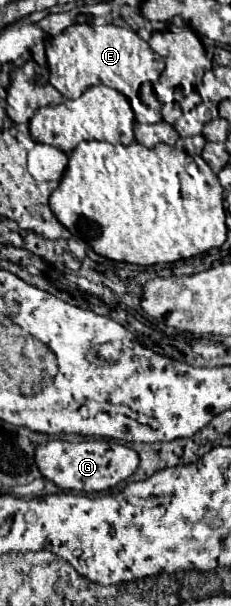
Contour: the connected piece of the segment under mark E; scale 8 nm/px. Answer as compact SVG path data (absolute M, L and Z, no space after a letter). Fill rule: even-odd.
M71 25L61 35L53 37L46 44L45 51L51 73L49 83L65 99L77 99L93 85L107 85L127 97L133 97L141 83L157 82L165 68L165 60L149 47L147 41L143 41L135 31L117 25Z

